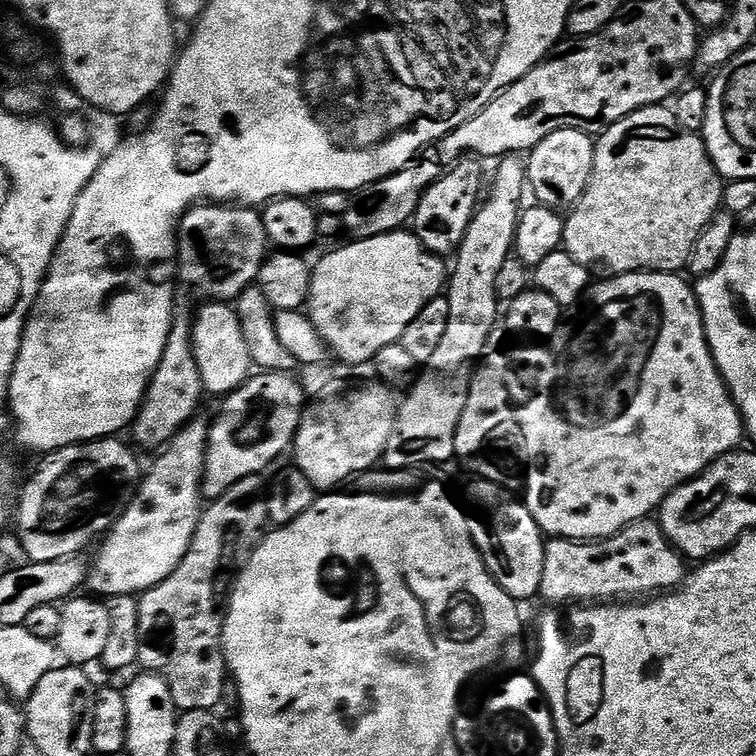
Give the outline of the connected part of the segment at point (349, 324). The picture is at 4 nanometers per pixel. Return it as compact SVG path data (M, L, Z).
M412 230L387 232L347 243L314 264L306 315L333 357L337 356L344 364L364 364L367 360L375 361L378 350L399 342L406 326L418 318L418 310L445 291L450 268L441 257L426 250Z

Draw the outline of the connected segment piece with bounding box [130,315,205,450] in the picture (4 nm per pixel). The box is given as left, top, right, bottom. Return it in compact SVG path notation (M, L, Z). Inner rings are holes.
M177 315L172 322L166 350L144 391L144 400L130 432L136 435L136 440L142 447L163 449L199 413L196 411L200 408L200 396L204 395L202 378L198 374L198 362L194 362L192 320Z

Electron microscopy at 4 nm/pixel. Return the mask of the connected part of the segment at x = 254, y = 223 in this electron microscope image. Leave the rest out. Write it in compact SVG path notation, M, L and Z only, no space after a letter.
M201 202L188 209L178 229L178 276L208 302L234 302L260 279L270 245L264 217L255 207Z

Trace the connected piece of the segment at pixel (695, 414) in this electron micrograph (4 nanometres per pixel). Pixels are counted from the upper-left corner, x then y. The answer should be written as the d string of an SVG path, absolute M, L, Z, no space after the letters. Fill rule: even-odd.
M631 272L625 276L609 276L601 279L601 284L593 283L588 291L584 293L583 300L580 301L578 307L571 313L572 317L565 319L558 331L550 337L547 342L541 343L536 348L512 348L509 352L492 352L479 361L478 367L472 374L472 385L470 386L470 394L466 402L466 410L462 410L462 422L458 422L458 434L456 435L456 454L455 459L461 460L466 467L473 473L473 477L489 480L500 485L501 488L513 493L522 495L522 503L530 510L530 514L534 518L534 522L538 522L538 526L544 531L545 537L555 538L557 540L605 540L614 534L618 534L623 528L628 528L632 524L636 524L639 520L651 517L653 513L659 509L660 504L664 501L674 489L682 484L688 483L694 477L700 475L708 469L712 463L718 458L722 458L728 452L735 452L741 447L740 439L745 439L744 420L740 417L740 412L736 408L736 403L732 400L732 395L728 393L728 387L724 385L724 380L720 376L720 371L716 369L716 363L712 357L712 351L708 345L706 338L706 330L704 329L704 319L700 313L700 303L696 300L696 294L691 283L687 284L683 280L683 275L673 274L671 272Z

